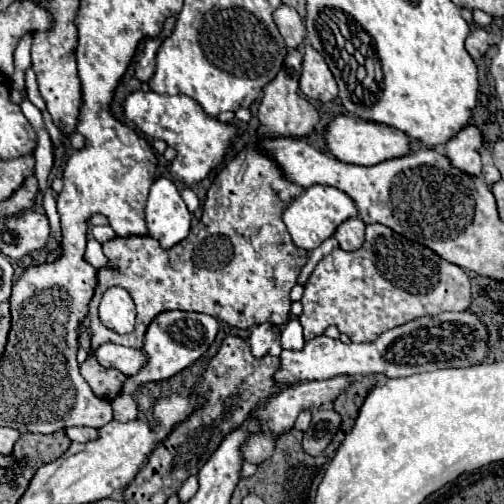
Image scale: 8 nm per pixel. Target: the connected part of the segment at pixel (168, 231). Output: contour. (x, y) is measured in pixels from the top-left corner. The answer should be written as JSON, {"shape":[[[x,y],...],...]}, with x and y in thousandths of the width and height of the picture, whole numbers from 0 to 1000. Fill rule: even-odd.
{"shape":[[[313,353],[302,365],[290,401],[294,464],[333,496],[373,468],[377,437],[381,429],[345,361],[333,353]]]}

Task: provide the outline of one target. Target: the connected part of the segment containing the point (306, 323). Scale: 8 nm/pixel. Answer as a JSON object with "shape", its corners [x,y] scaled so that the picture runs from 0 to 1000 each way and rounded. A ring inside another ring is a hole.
{"shape":[[[734,444],[726,448],[726,480],[718,484],[718,492],[702,500],[667,492],[627,524],[623,540],[611,548],[603,587],[595,599],[603,607],[595,623],[595,643],[603,651],[607,675],[643,663],[651,647],[671,647],[671,655],[679,663],[690,663],[698,679],[738,679],[758,659],[813,639],[821,631],[861,627],[881,615],[929,615],[937,603],[937,563],[929,544],[913,528],[877,516],[853,492],[806,476],[802,468],[786,464],[782,456],[758,444]]]}

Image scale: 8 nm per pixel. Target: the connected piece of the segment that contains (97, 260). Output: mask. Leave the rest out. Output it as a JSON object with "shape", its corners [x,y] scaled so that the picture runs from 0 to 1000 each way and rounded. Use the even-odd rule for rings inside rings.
{"shape":[[[175,472],[175,488],[171,488],[171,516],[187,528],[187,532],[210,532],[218,524],[218,516],[210,512],[210,504],[202,500],[202,484],[190,472]]]}

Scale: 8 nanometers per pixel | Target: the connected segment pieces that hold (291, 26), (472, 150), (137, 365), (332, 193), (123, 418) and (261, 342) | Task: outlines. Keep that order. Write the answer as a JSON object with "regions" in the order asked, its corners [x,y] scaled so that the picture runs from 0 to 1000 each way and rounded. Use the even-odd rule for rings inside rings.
{"regions":[[[[556,12],[544,20],[544,44],[571,95],[591,95],[607,71],[607,52],[579,12]]],[[[940,246],[925,250],[917,262],[909,262],[905,274],[897,274],[885,286],[885,310],[897,317],[897,325],[933,345],[933,349],[952,349],[956,337],[956,317],[952,317],[952,294],[960,286],[956,258]]],[[[202,683],[190,694],[190,710],[202,726],[234,730],[250,746],[262,746],[266,738],[282,734],[282,722],[290,722],[290,702],[282,694],[234,683]]],[[[615,369],[607,373],[591,393],[579,397],[579,405],[563,417],[563,444],[579,468],[579,480],[599,492],[599,496],[623,496],[627,488],[635,488],[647,472],[655,472],[671,444],[679,444],[683,437],[710,429],[710,417],[698,401],[694,389],[687,389],[683,381],[659,373],[659,369]]],[[[238,782],[234,790],[226,790],[222,794],[222,813],[226,813],[226,829],[234,837],[258,837],[258,833],[274,829],[274,802],[254,782]]],[[[512,643],[504,651],[504,659],[496,663],[496,671],[492,671],[500,702],[508,710],[528,706],[528,702],[556,706],[560,683],[556,683],[552,667],[556,667],[556,651],[552,647],[544,647],[544,643]]]]}

